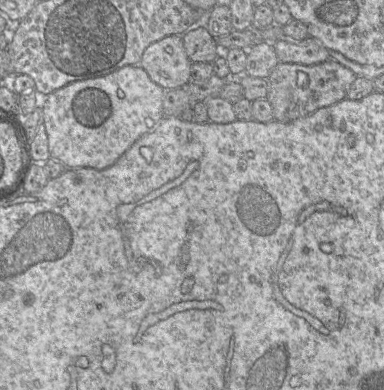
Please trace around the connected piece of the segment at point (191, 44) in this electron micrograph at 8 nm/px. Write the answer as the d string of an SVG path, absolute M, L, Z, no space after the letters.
M204 25L191 27L182 35L185 50L192 63L213 63L221 55L217 40Z

